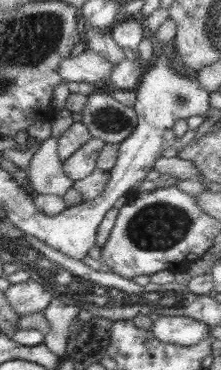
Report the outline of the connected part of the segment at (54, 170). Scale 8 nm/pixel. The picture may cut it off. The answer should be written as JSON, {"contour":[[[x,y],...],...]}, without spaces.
{"contour":[[[47,138],[29,161],[26,173],[32,194],[56,194],[64,200],[65,191],[73,181],[62,171],[62,160],[58,157],[57,140]]]}

